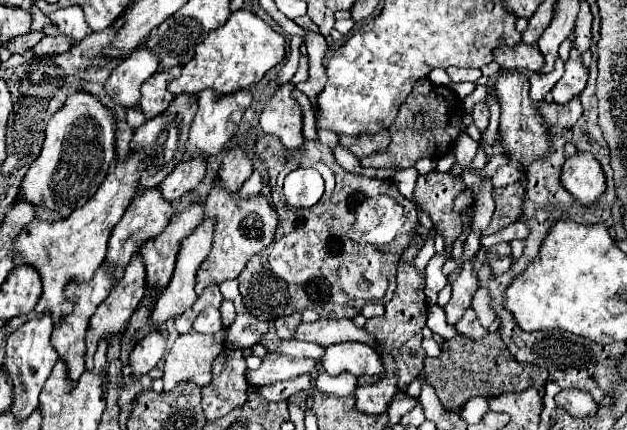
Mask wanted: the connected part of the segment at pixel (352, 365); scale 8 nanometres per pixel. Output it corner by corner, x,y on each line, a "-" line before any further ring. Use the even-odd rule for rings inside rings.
339,342
325,348
325,354
321,356
321,364
327,374
335,376
343,370
351,372
353,376
369,374
377,376
383,372
381,358
375,348
363,342

